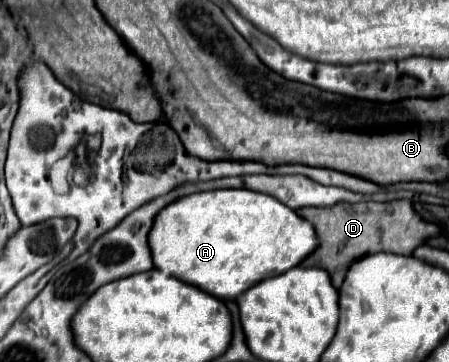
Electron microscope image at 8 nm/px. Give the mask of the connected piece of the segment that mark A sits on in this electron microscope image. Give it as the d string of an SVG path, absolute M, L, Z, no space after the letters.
M247 188L211 190L185 196L179 202L175 200L163 212L159 212L149 232L149 246L153 252L155 268L161 272L193 284L221 300L237 300L251 286L299 266L311 252L315 252L315 244L319 244L319 240L315 240L313 230L315 228L311 228L307 220L303 220L291 208L283 206L273 196Z

